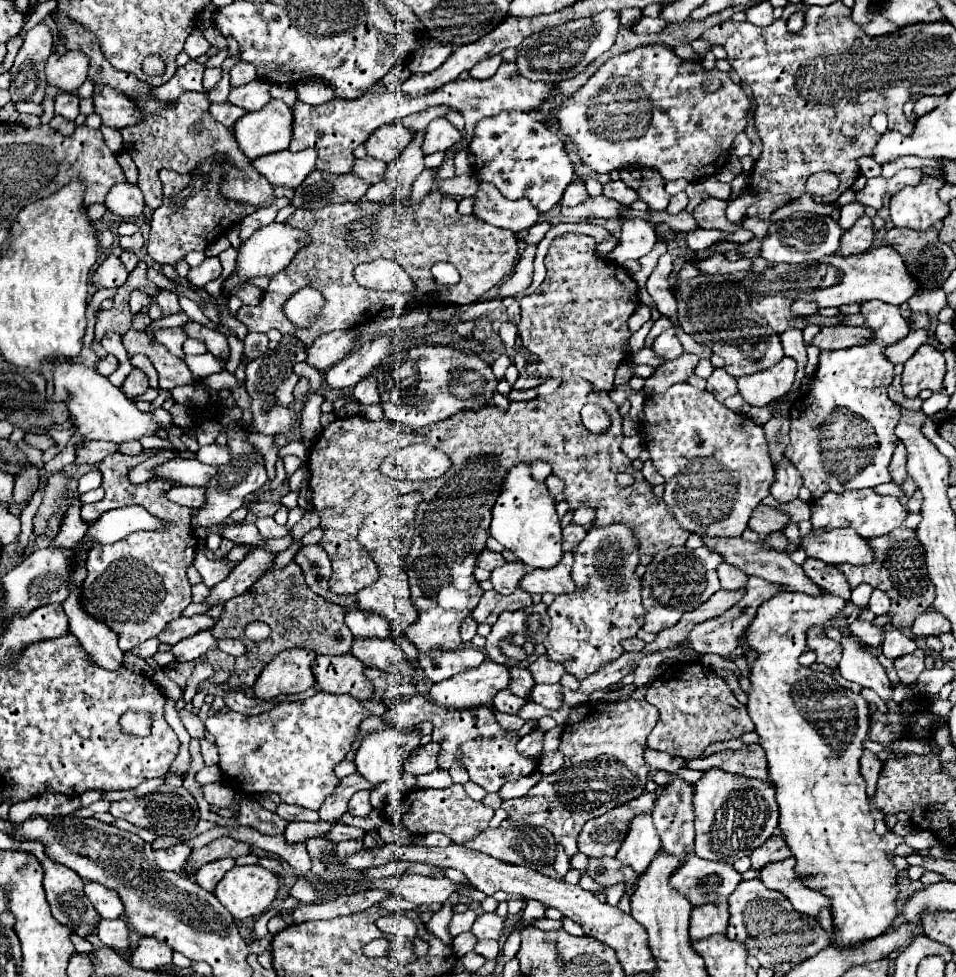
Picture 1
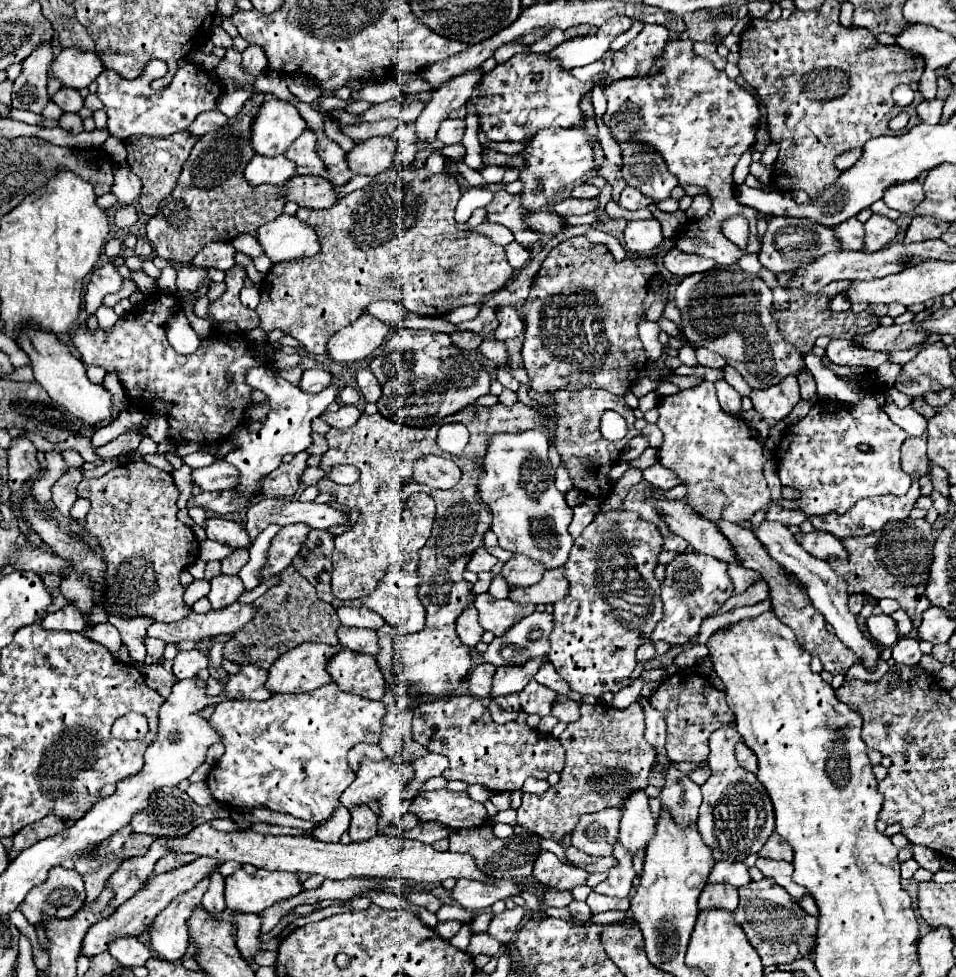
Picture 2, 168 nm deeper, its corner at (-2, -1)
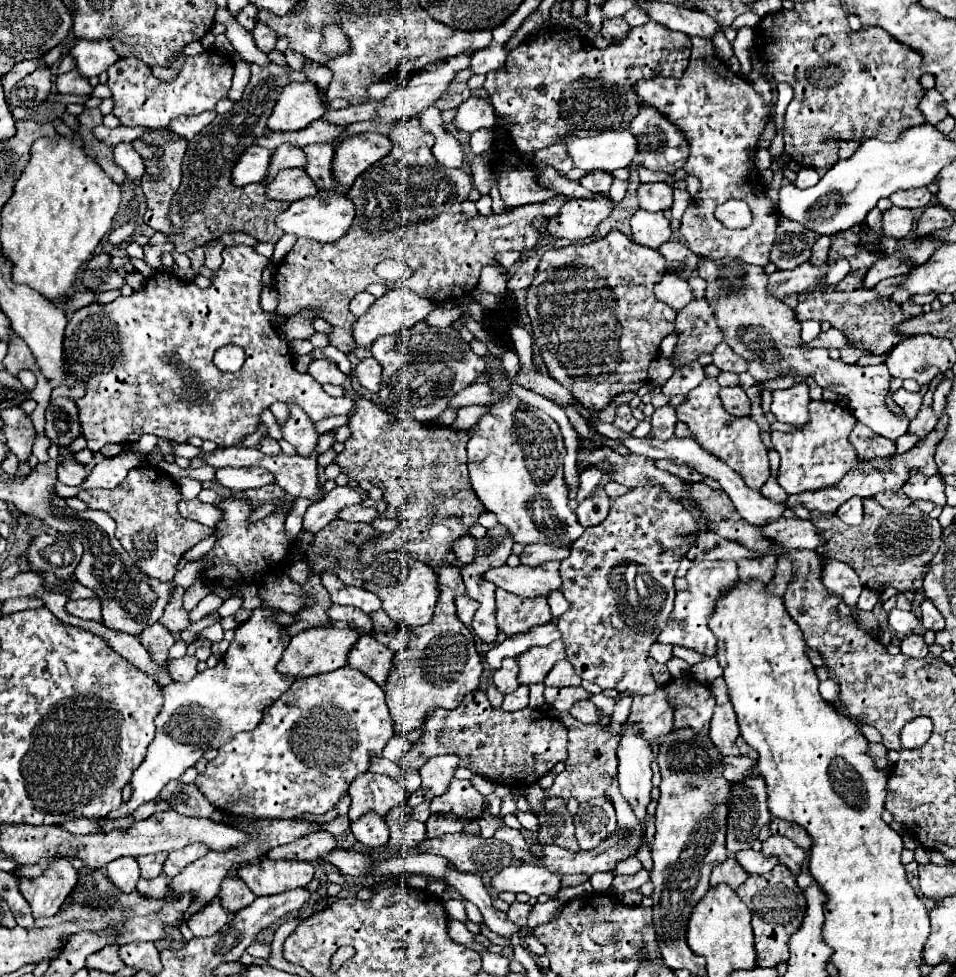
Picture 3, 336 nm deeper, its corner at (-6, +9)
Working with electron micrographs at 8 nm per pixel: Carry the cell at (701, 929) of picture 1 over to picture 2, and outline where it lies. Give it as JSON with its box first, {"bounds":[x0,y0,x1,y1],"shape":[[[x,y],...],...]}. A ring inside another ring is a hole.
{"bounds":[698,884,738,912],"shape":[[[728,884],[706,886],[700,894],[700,900],[698,900],[700,910],[720,908],[720,910],[734,912],[736,906],[738,906],[738,890],[734,886],[728,886]]]}

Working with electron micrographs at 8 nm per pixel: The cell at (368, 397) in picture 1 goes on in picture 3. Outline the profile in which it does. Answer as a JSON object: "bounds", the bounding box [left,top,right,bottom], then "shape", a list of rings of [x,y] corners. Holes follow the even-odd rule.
{"bounds":[354,358,382,392],"shape":[[[364,358],[356,370],[354,370],[358,382],[370,390],[370,392],[378,392],[380,390],[380,374],[382,374],[382,366],[378,364],[376,358]]]}

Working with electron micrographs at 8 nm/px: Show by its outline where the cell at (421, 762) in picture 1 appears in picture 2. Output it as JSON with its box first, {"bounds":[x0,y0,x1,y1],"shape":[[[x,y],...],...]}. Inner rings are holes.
{"bounds":[406,754,448,798],"shape":[[[426,754],[424,758],[418,758],[414,760],[414,770],[416,770],[416,776],[412,778],[410,786],[408,786],[408,792],[406,792],[406,798],[414,798],[418,792],[420,792],[420,784],[426,782],[428,778],[432,776],[440,776],[444,770],[448,768],[448,758],[444,758],[442,754]]]}

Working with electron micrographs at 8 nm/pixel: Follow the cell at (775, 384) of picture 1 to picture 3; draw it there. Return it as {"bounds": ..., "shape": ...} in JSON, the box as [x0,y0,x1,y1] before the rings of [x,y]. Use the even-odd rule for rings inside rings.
{"bounds":[770,384,810,430],"shape":[[[796,384],[788,390],[776,390],[772,398],[774,400],[770,412],[776,416],[778,422],[790,424],[796,430],[804,428],[810,422],[810,414],[808,414],[810,396],[806,384]]]}

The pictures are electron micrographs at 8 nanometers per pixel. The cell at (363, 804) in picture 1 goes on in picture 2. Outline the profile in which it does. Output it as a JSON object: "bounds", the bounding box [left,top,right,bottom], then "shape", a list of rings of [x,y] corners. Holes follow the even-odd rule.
{"bounds":[348,806,378,842],"shape":[[[354,806],[350,814],[352,814],[352,822],[350,822],[348,834],[352,836],[352,840],[364,842],[376,836],[376,830],[378,830],[376,814],[368,806]]]}

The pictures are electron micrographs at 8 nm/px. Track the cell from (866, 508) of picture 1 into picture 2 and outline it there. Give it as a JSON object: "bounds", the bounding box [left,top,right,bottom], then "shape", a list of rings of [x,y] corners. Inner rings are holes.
{"bounds":[808,482,920,538],"shape":[[[918,482],[912,484],[912,488],[908,490],[908,494],[904,496],[894,496],[894,494],[884,494],[884,496],[876,496],[876,498],[864,498],[860,502],[856,502],[848,512],[838,514],[838,512],[828,512],[822,516],[808,516],[808,520],[812,522],[812,526],[816,530],[824,530],[824,532],[832,532],[840,538],[850,538],[850,536],[868,536],[870,532],[880,530],[884,524],[888,524],[890,520],[906,520],[910,510],[914,508],[914,502],[920,496],[920,486]]]}

